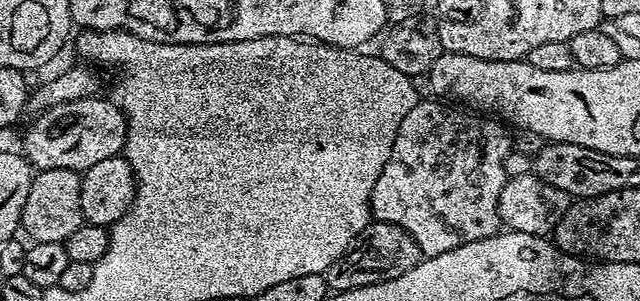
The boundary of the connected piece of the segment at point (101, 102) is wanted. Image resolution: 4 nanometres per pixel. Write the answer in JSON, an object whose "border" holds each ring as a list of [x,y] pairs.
{"border":[[[91,96],[80,100],[68,100],[68,104],[56,104],[41,111],[38,118],[26,130],[26,139],[20,147],[21,153],[30,162],[35,171],[52,168],[68,168],[84,172],[92,168],[99,160],[119,157],[126,149],[126,114],[118,107],[118,103],[109,97]]]}

